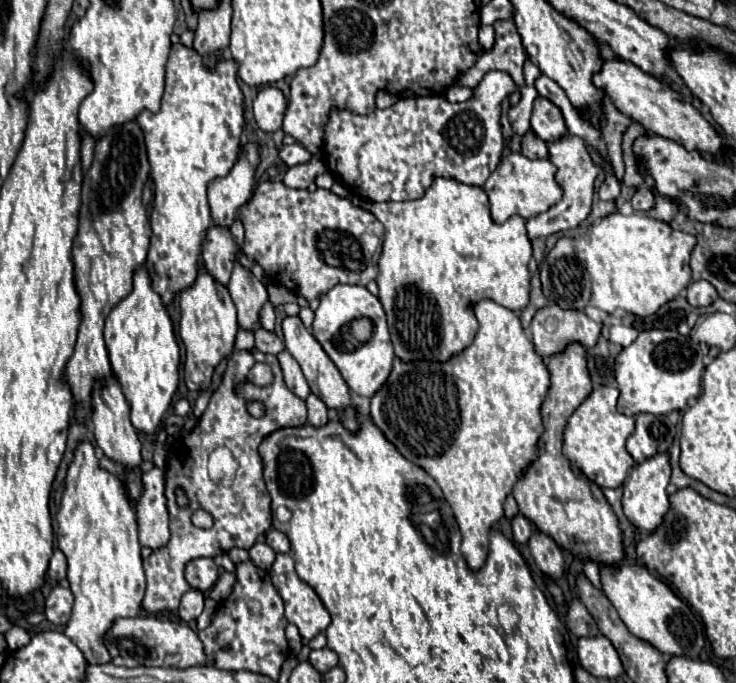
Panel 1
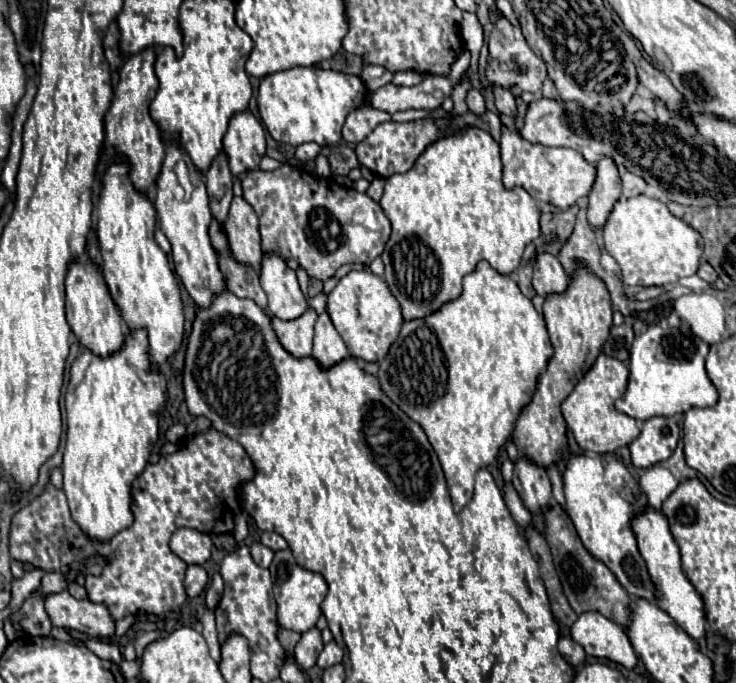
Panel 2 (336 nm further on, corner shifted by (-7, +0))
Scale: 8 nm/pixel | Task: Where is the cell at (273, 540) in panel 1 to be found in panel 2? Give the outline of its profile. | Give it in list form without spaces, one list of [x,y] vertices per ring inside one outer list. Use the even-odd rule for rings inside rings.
[[[262,532],[260,542],[262,542],[264,546],[268,546],[270,550],[286,550],[286,548],[288,548],[286,540],[284,540],[280,534],[276,534],[276,532]]]

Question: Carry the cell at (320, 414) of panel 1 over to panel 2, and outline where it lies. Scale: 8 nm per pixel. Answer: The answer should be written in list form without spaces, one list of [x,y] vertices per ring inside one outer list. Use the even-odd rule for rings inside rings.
[[[322,312],[316,320],[312,356],[316,356],[320,364],[336,364],[336,360],[344,360],[344,356],[348,356],[348,348],[336,332],[328,312]]]

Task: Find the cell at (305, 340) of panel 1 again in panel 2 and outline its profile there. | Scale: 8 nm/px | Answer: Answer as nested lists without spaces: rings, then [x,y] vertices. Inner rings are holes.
[[[278,252],[262,254],[260,284],[268,296],[268,310],[282,320],[294,320],[308,306],[294,270],[286,266],[286,260]]]

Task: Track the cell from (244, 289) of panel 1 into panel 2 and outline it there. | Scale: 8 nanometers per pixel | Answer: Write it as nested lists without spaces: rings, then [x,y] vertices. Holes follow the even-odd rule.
[[[242,196],[232,198],[224,228],[236,260],[244,260],[246,264],[256,264],[256,270],[260,270],[262,248],[260,248],[258,216]]]

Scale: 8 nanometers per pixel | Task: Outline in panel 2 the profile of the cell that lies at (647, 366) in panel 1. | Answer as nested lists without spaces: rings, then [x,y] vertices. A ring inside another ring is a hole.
[[[652,326],[640,334],[630,352],[630,380],[624,396],[616,402],[616,410],[636,420],[654,416],[684,414],[694,406],[714,406],[718,390],[706,374],[704,360],[708,346],[694,334],[682,334],[680,328]]]

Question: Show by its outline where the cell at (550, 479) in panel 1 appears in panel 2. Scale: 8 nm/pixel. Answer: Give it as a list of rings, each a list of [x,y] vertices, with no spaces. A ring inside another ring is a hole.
[[[576,260],[576,270],[570,278],[568,288],[562,294],[548,294],[544,302],[544,320],[550,334],[550,342],[554,348],[552,358],[548,360],[546,370],[538,376],[536,392],[532,400],[522,408],[516,428],[514,428],[514,444],[522,456],[528,456],[540,466],[556,464],[566,448],[566,422],[560,414],[562,400],[572,392],[578,384],[580,376],[592,366],[592,360],[602,350],[610,328],[612,328],[612,302],[606,284],[582,262]]]

